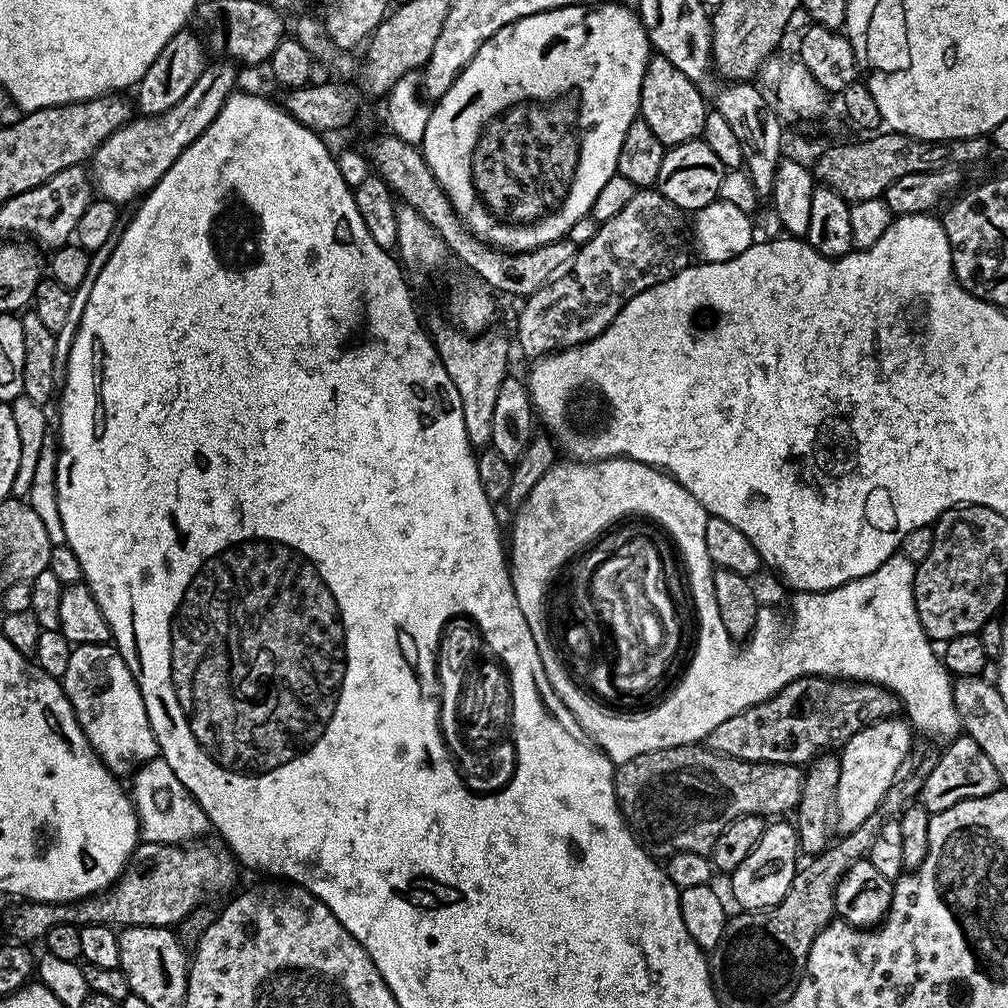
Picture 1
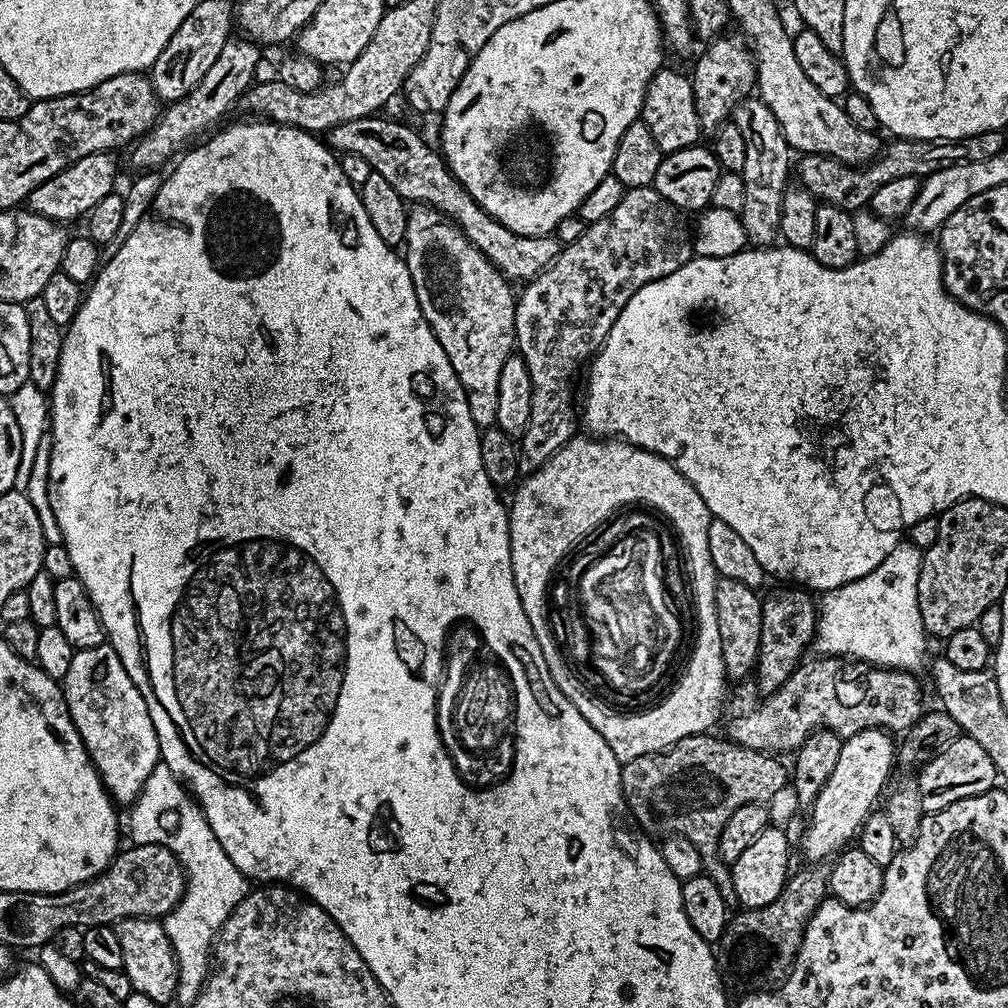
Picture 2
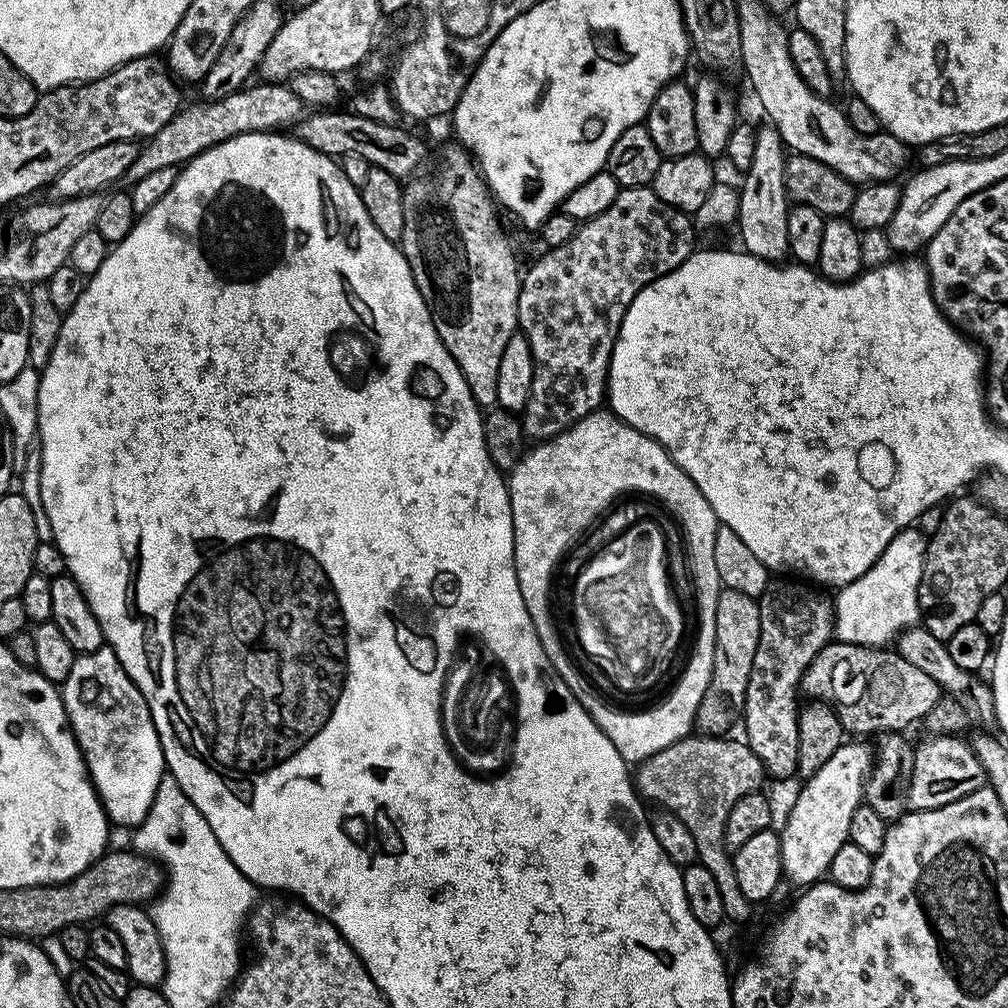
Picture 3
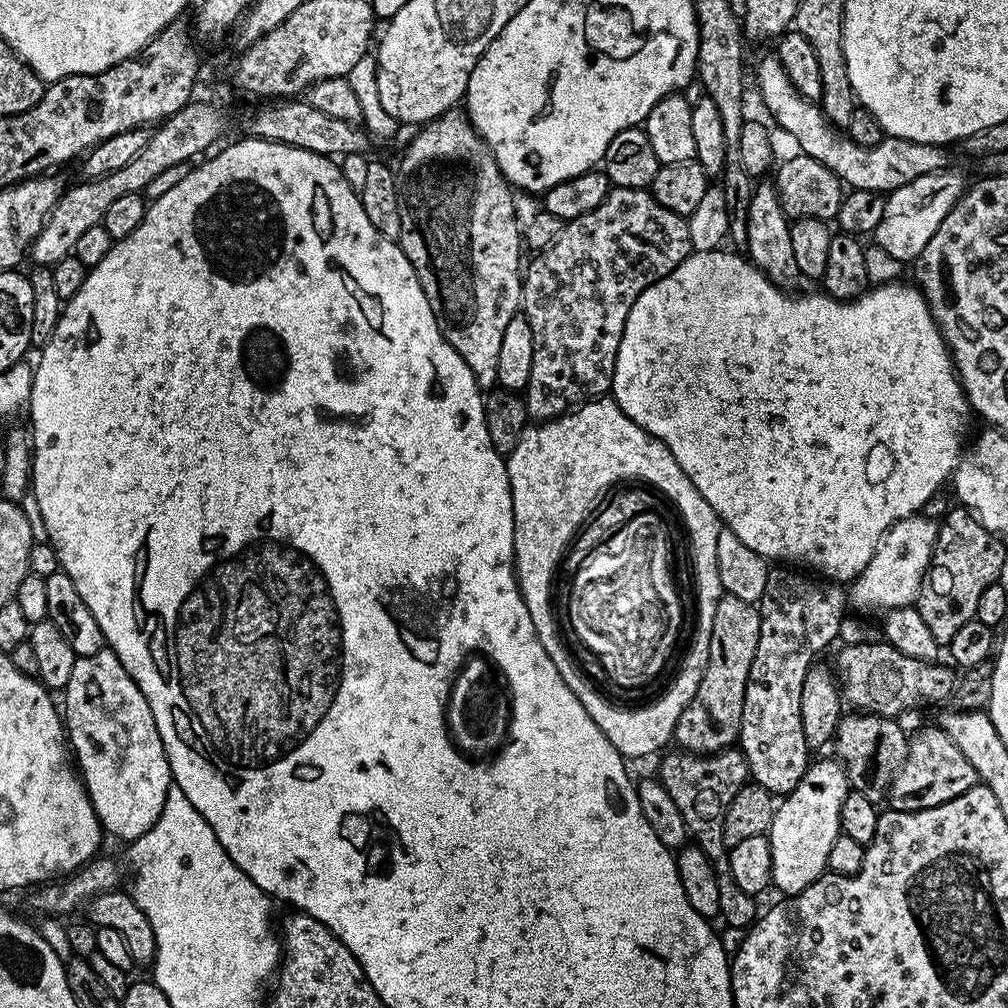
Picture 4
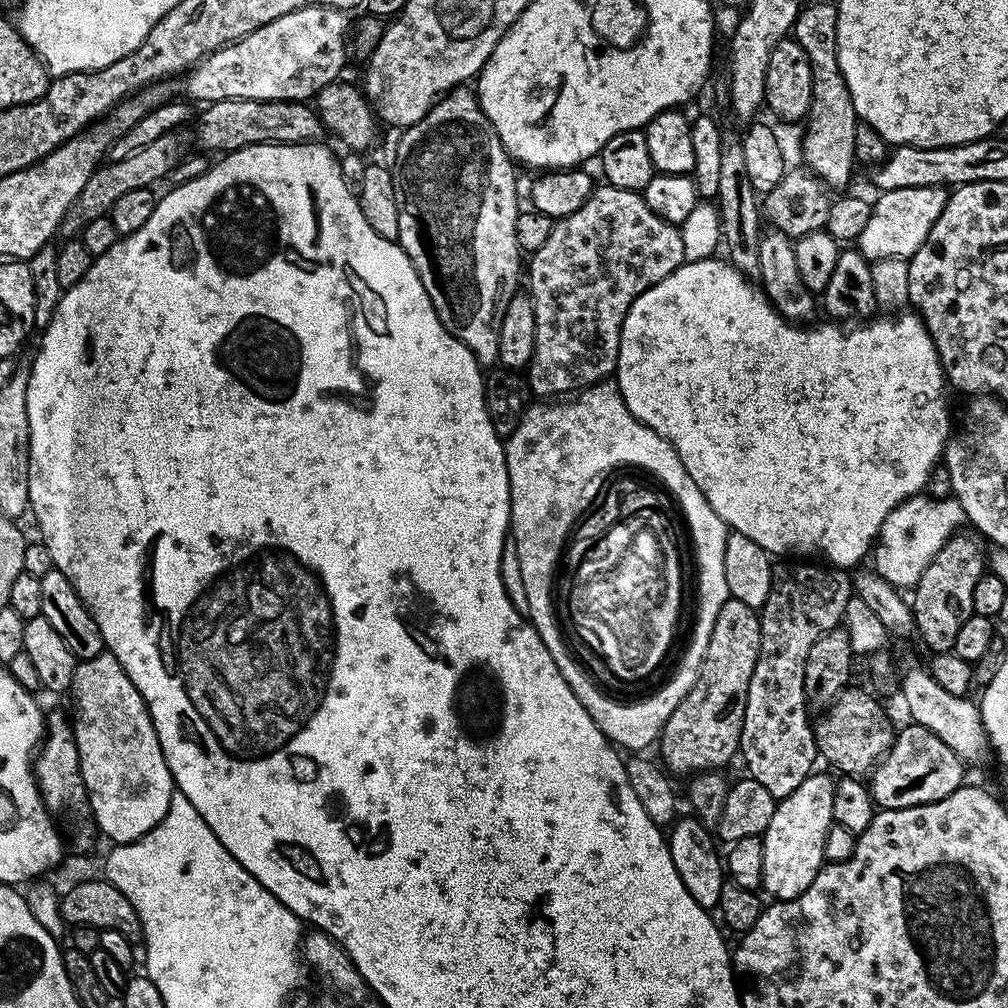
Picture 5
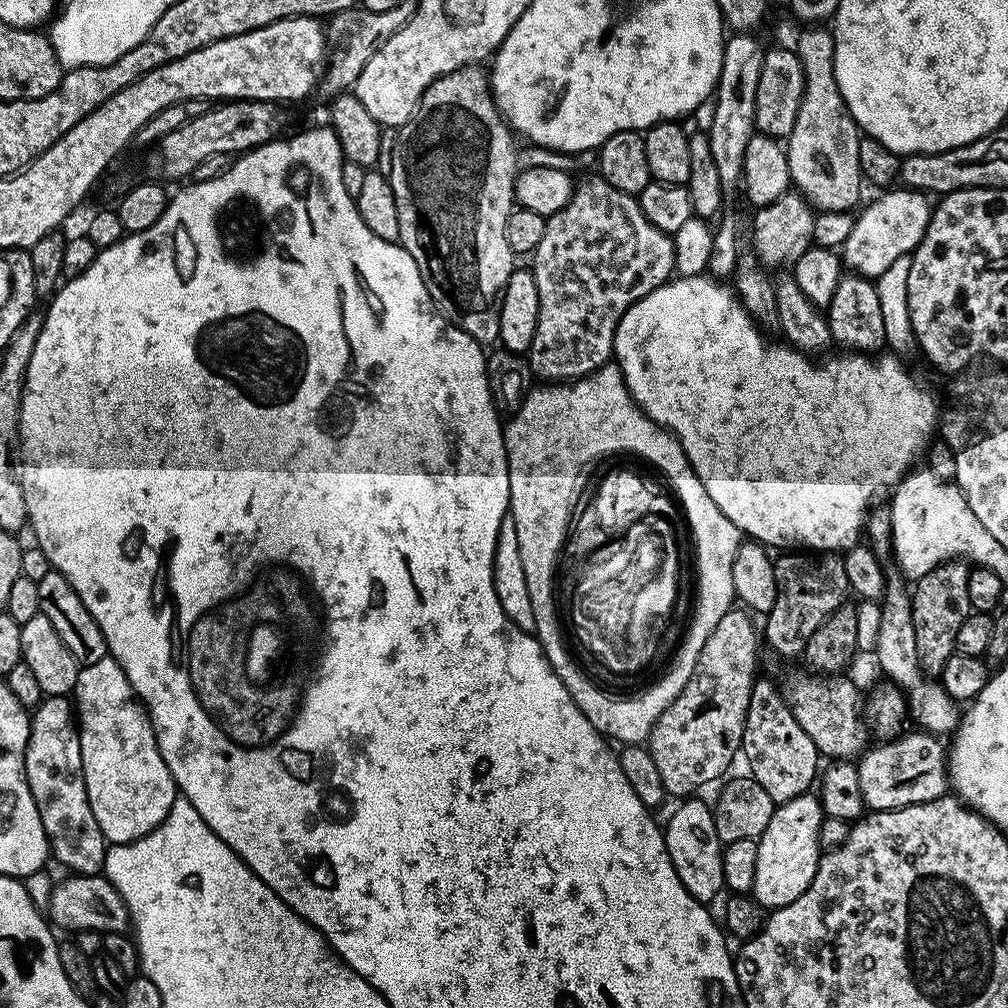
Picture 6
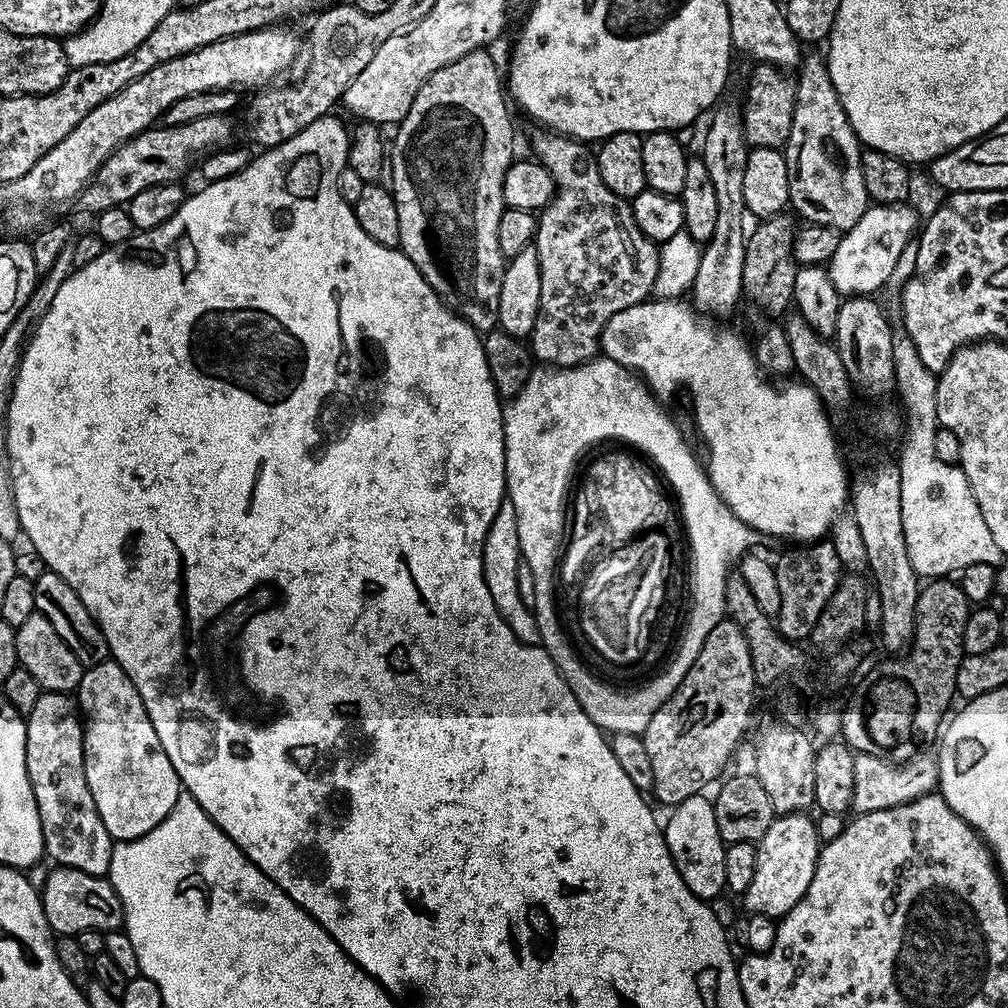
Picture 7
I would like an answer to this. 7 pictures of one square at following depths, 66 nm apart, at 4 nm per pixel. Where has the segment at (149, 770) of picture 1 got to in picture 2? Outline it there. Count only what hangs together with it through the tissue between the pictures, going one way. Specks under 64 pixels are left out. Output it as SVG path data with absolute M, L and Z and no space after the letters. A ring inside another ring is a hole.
M161 762L154 766L154 770L150 770L150 778L146 778L130 812L132 817L128 824L126 820L126 828L132 831L131 843L160 844L174 853L186 873L182 898L174 910L163 917L162 923L178 962L175 1003L190 1006L210 975L216 933L236 909L238 902L248 895L250 888L246 877L234 866L226 850L222 850L218 838L214 838L210 822L204 820L204 811L174 774L174 770L170 770L170 766Z

